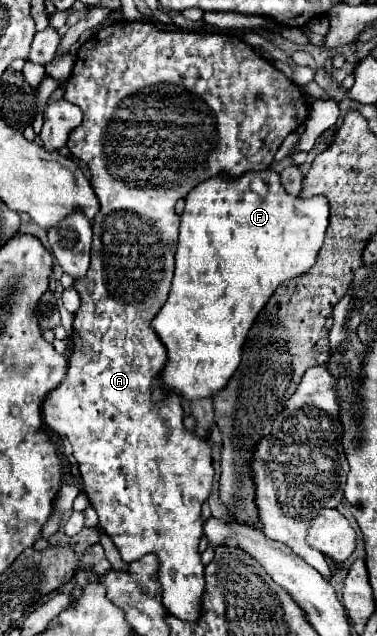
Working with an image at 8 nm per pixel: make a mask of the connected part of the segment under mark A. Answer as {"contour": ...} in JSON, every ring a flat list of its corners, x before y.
{"contour":[[117,22,107,28,101,28,95,32,77,52,75,68,65,82,65,98,73,104,77,104,83,110,83,122,69,134,67,146,73,156,87,162,91,170,91,184,99,198,101,210,93,218,93,250,91,250,91,266,85,274,85,278,75,280,75,290,81,296,81,308,75,314,73,322,73,354,69,358,69,370,63,378,63,382,45,398,43,402,43,420,47,426,51,426,57,434,63,434,69,438,73,446,73,456,79,462,85,494,89,502,95,506,99,514,99,526,109,534,113,544,117,546,123,562,135,562,145,554,155,554,159,558,159,582,163,588,163,606,169,614,181,618,181,620,197,620,199,616,199,604,203,596,203,564,199,558,199,540,203,536,203,518,201,518,201,504,209,498,211,486,213,486,213,452,209,446,209,440,199,438,195,432,187,430,183,426,183,406,181,398,173,392,167,392,163,400,153,400,153,384,161,376,161,370,167,364,167,348,159,340,157,332,151,328,153,316,159,312,159,308,165,304,171,278,173,278,173,256,177,246,177,230,179,220,173,220,173,208,179,198,187,196,193,186,197,186,201,180,207,180,211,176,217,176,221,172,229,172,231,176,241,176,243,172,251,170,267,170,269,164,275,158,275,152,279,150,281,142,287,138,287,134,295,132,305,120,309,106,305,102,305,94,299,86,293,82,287,84,287,92,281,90,281,82,289,82,289,78,277,70,269,60,259,56,249,44,243,40,237,40,237,36,223,36,223,34,211,34,211,32,187,32,187,30,175,30,165,32,153,22]]}

